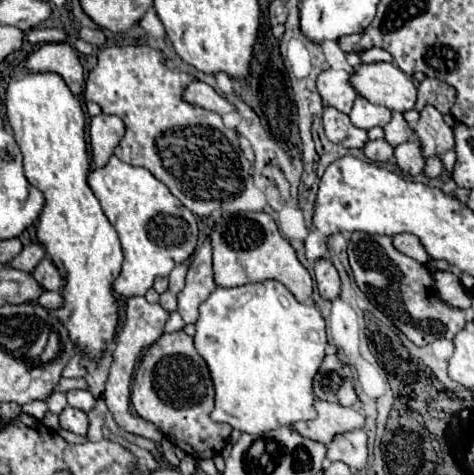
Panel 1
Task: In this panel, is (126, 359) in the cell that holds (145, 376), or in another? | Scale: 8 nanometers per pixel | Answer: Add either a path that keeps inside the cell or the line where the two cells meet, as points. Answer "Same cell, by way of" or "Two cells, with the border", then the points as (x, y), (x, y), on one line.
Two cells, with the border (161, 337), (160, 340), (157, 340), (157, 343), (149, 346), (144, 351), (132, 379), (130, 405), (132, 405), (134, 413), (138, 415)

